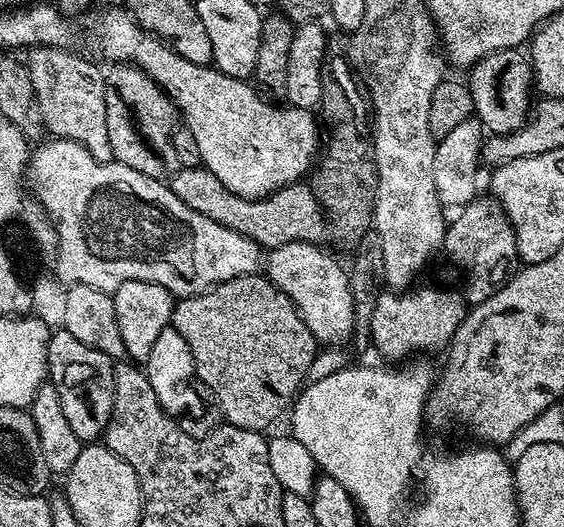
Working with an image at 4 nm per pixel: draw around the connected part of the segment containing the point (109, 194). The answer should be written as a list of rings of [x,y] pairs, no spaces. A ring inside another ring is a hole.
[[[53,137],[52,142],[48,142],[45,146],[40,146],[31,151],[26,167],[26,178],[36,189],[36,194],[40,197],[40,202],[45,206],[43,208],[46,214],[56,225],[58,232],[58,253],[60,252],[60,266],[64,271],[59,272],[58,278],[64,284],[77,286],[78,284],[86,284],[90,288],[98,288],[99,290],[107,290],[115,292],[122,284],[126,284],[126,280],[142,280],[143,282],[157,282],[162,284],[162,288],[166,288],[177,299],[189,298],[192,294],[203,294],[205,290],[210,290],[217,286],[220,282],[225,282],[231,278],[237,278],[243,274],[255,274],[262,266],[262,247],[252,238],[242,236],[238,232],[234,232],[230,228],[226,228],[222,224],[218,224],[214,220],[210,220],[210,216],[202,216],[198,212],[194,212],[194,208],[190,208],[178,198],[174,196],[171,185],[165,184],[161,179],[151,178],[150,176],[142,176],[142,172],[134,172],[134,168],[126,168],[121,162],[115,160],[111,162],[99,162],[94,160],[94,156],[90,156],[90,152],[82,144],[78,144],[69,138]]]

